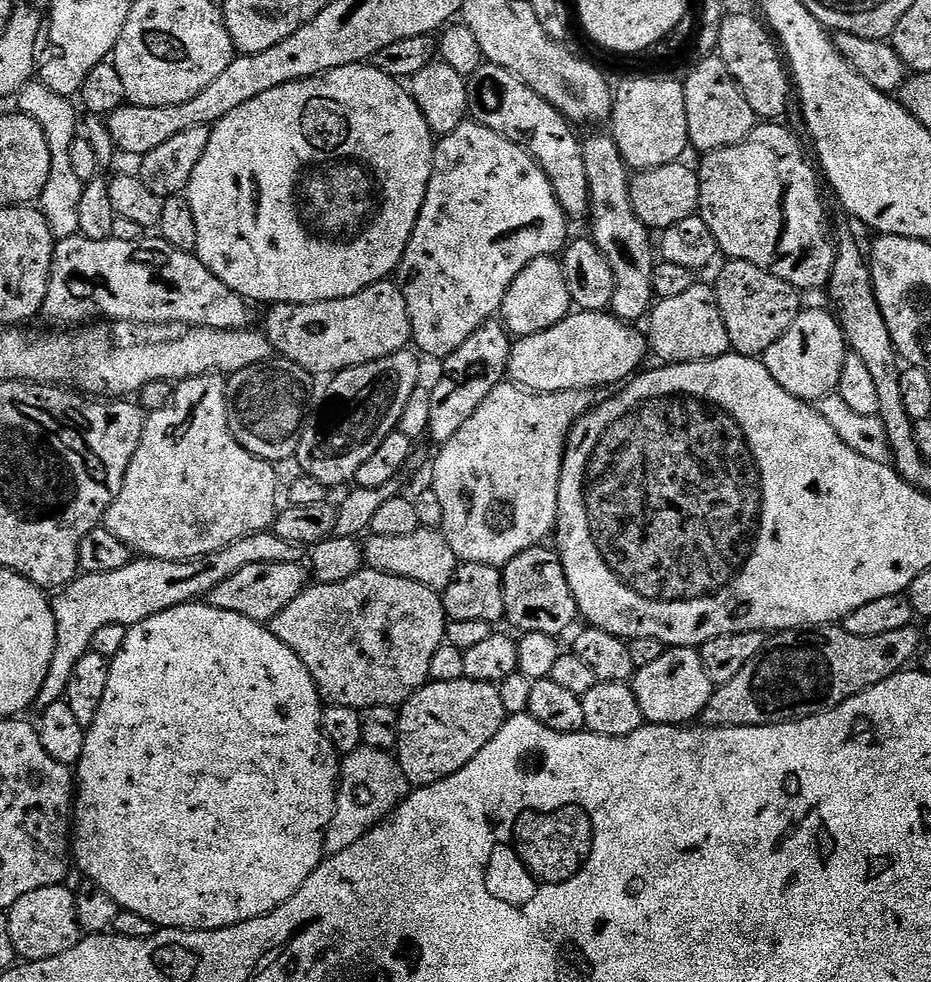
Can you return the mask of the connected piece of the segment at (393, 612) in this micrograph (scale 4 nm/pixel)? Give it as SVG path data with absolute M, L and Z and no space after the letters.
M361 570L337 584L313 583L270 621L274 635L310 670L320 695L341 708L367 710L403 706L430 680L430 662L445 643L441 593L388 572Z

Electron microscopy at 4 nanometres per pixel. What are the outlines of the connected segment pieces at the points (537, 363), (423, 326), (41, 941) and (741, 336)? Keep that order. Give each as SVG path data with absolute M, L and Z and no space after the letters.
M577 311L570 322L557 324L548 332L517 339L508 356L507 375L512 384L533 394L583 388L600 390L603 384L623 385L637 375L636 367L650 352L645 333L636 328L639 327L628 325L612 314Z
M475 122L459 124L449 136L443 137L435 145L432 177L428 183L426 198L422 202L422 210L418 214L414 234L406 246L406 254L398 269L398 283L402 290L402 298L406 298L406 310L410 314L414 344L417 344L428 356L443 358L454 354L454 350L458 350L458 346L462 346L466 338L470 338L470 334L474 334L487 320L493 319L499 313L502 302L506 298L506 290L510 290L514 278L518 278L518 274L522 274L522 270L526 270L526 266L530 266L532 260L536 260L539 256L555 257L563 253L570 240L568 224L570 224L569 217L564 215L562 206L552 189L552 183L548 181L544 171L537 166L535 158L525 148L502 138L494 130L481 124Z
M57 886L55 888L43 888L34 890L22 898L18 898L16 905L7 909L6 915L10 926L10 938L14 942L14 950L17 957L24 962L39 962L49 960L55 956L61 956L69 952L75 944L82 939L82 927L76 909L77 893L68 889L68 886Z
M743 260L728 262L720 281L714 284L714 291L732 348L742 356L763 357L764 351L779 342L786 330L790 330L802 311L801 293L797 289Z

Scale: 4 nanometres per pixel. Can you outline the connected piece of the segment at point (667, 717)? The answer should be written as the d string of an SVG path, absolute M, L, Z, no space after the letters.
M669 647L661 651L660 658L653 664L654 672L644 674L637 671L631 689L636 694L636 704L640 708L641 717L649 725L659 726L688 726L692 719L699 717L704 711L704 707L710 702L714 687L707 677L706 670L703 668L703 660L699 651L695 647Z

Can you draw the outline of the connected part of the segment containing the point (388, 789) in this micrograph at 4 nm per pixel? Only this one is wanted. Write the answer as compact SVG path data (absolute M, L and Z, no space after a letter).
M361 746L357 752L343 757L336 793L336 813L328 827L327 847L337 853L358 843L405 799L409 788L404 771L387 752Z

